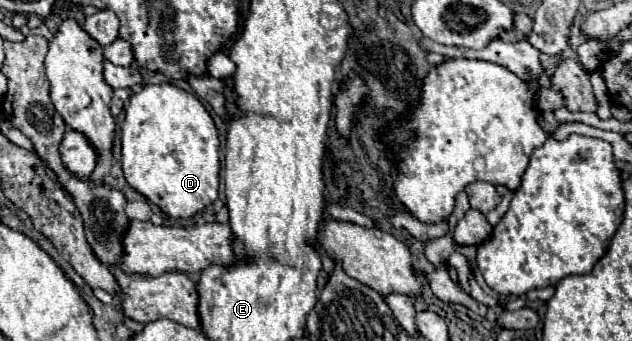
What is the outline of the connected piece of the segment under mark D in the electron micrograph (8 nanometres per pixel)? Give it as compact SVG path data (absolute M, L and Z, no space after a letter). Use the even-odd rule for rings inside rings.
M147 84L129 100L121 126L123 174L131 188L173 218L191 218L217 200L220 142L213 118L195 94L175 84Z

